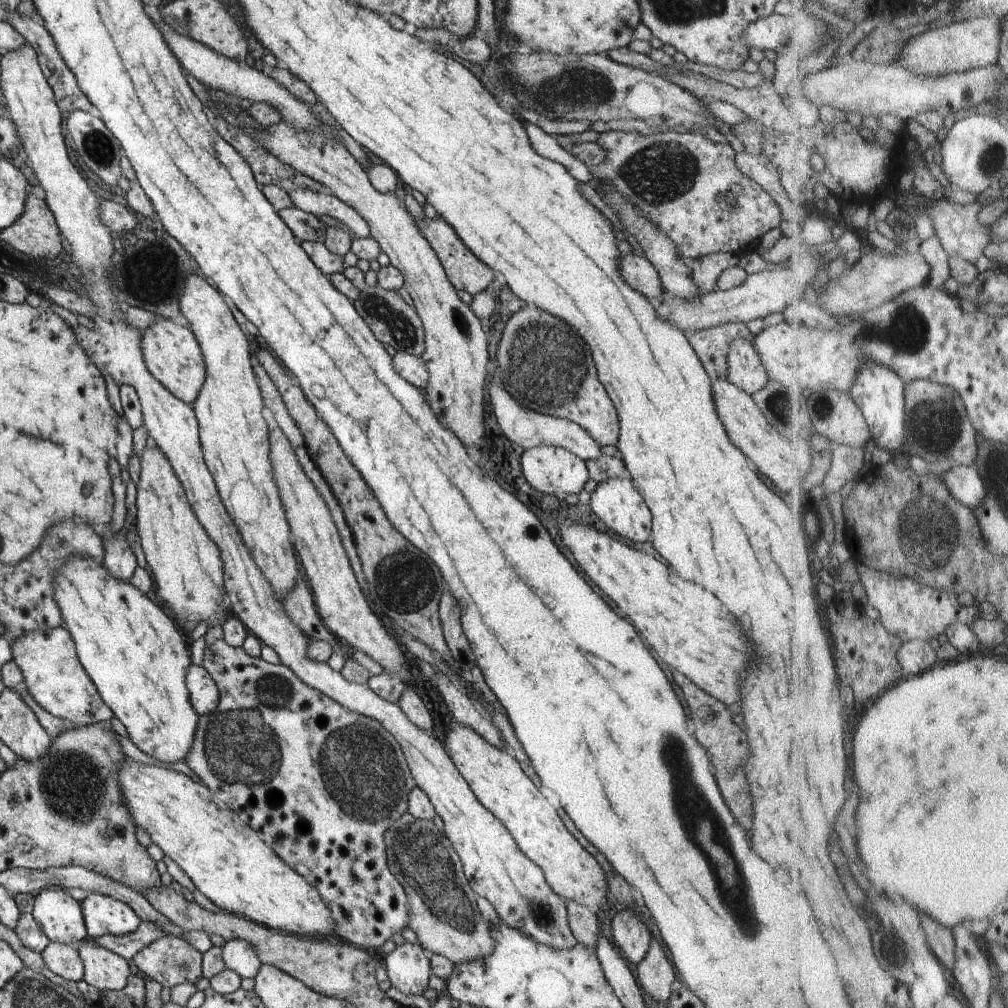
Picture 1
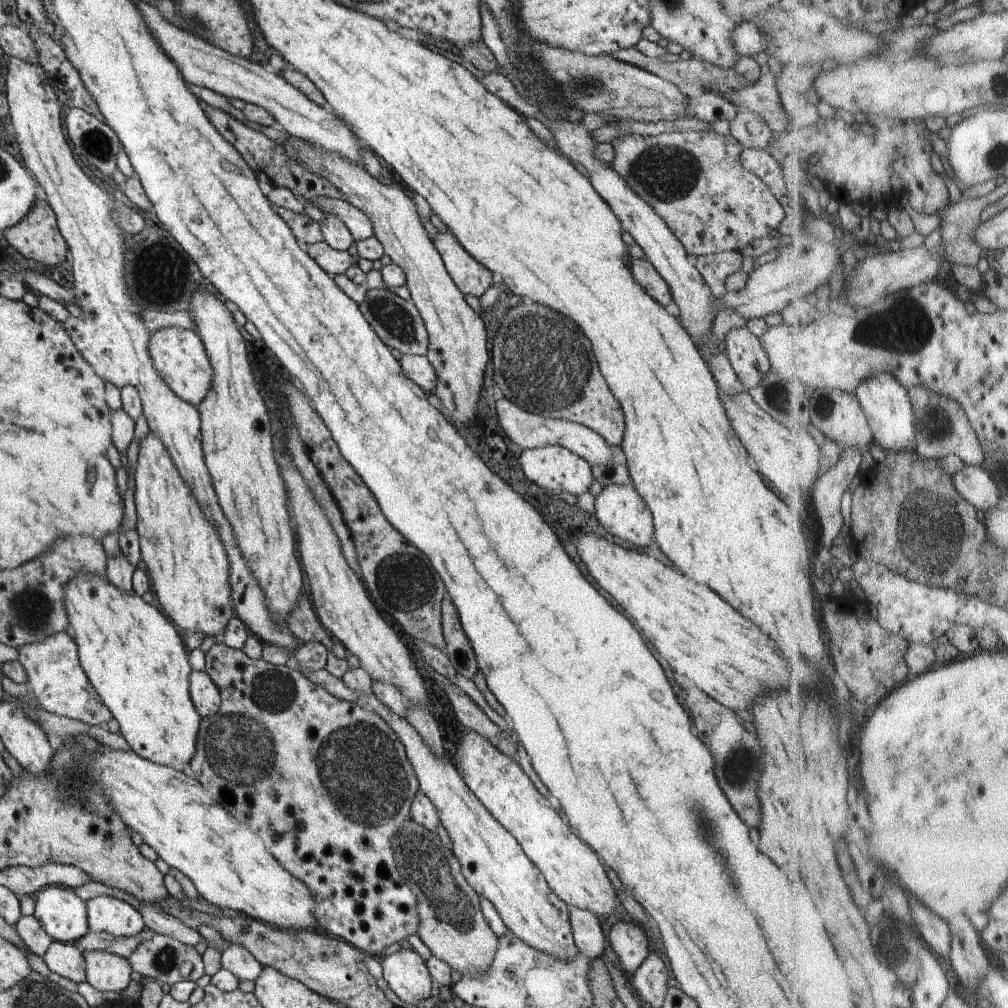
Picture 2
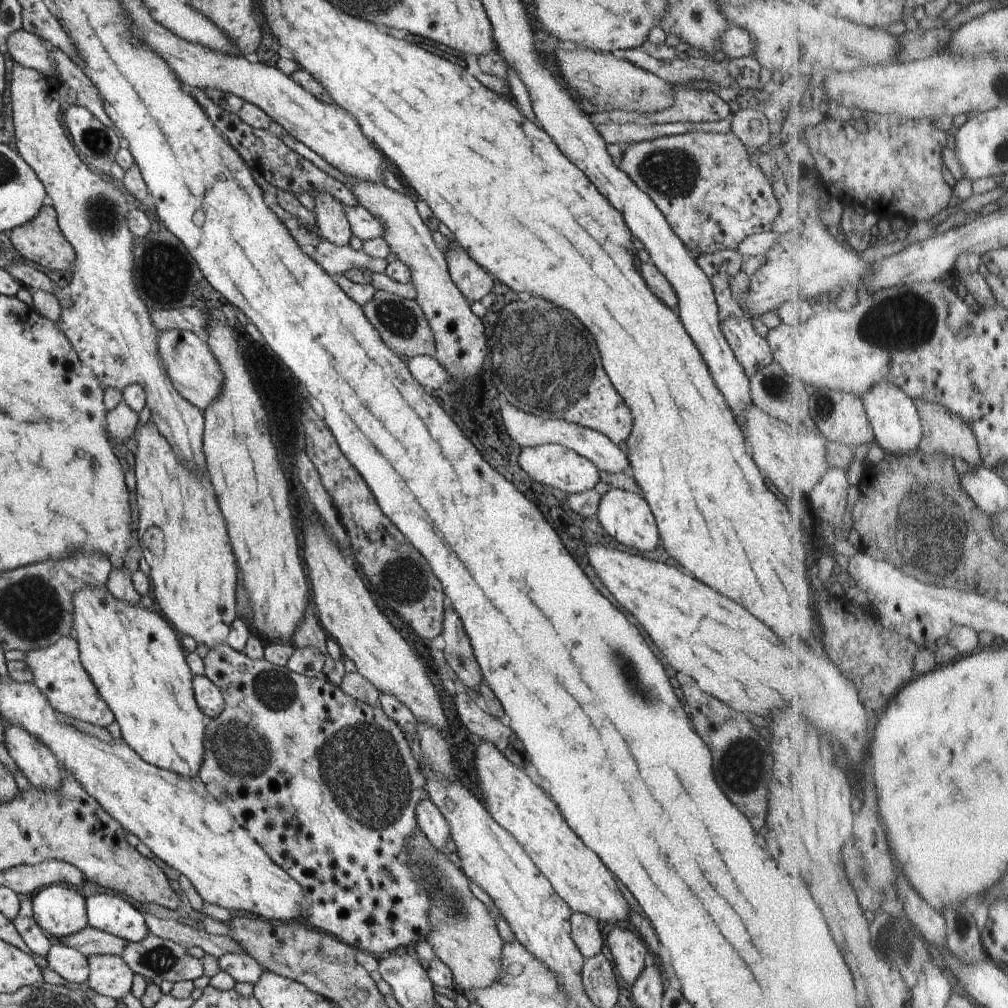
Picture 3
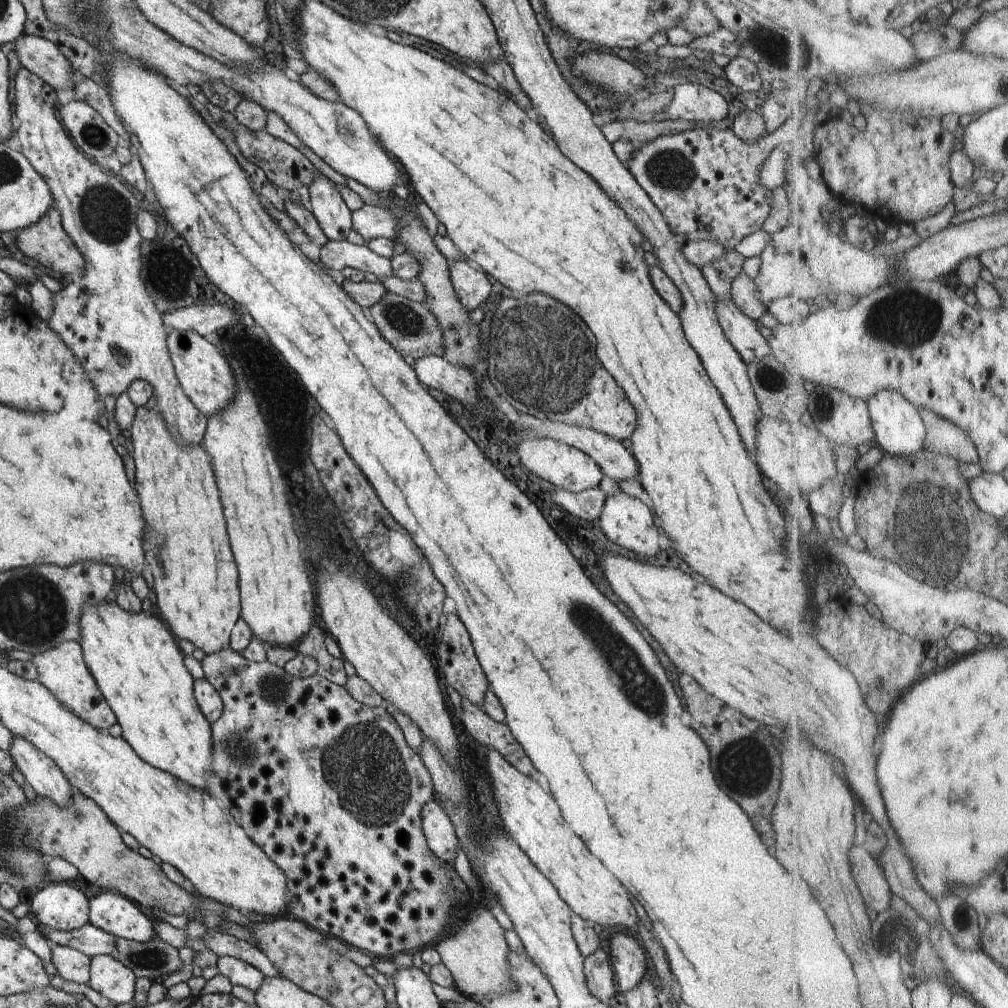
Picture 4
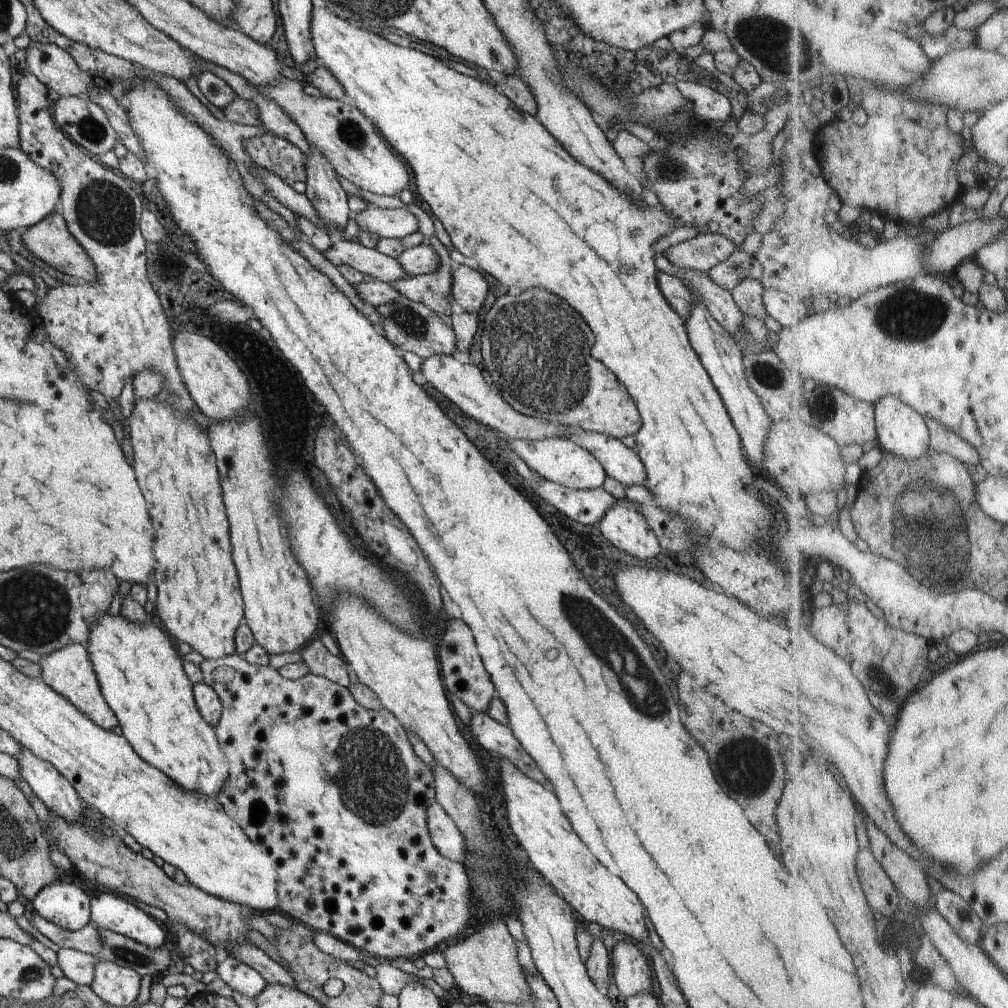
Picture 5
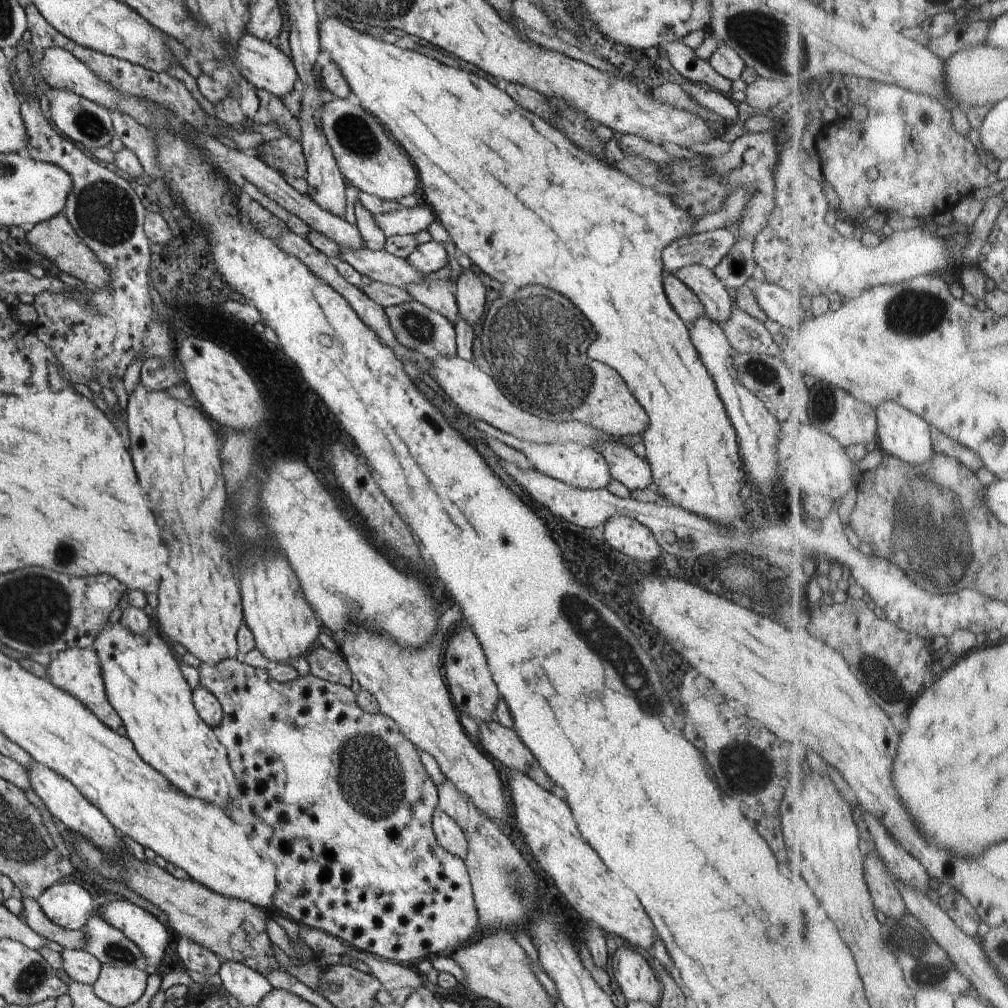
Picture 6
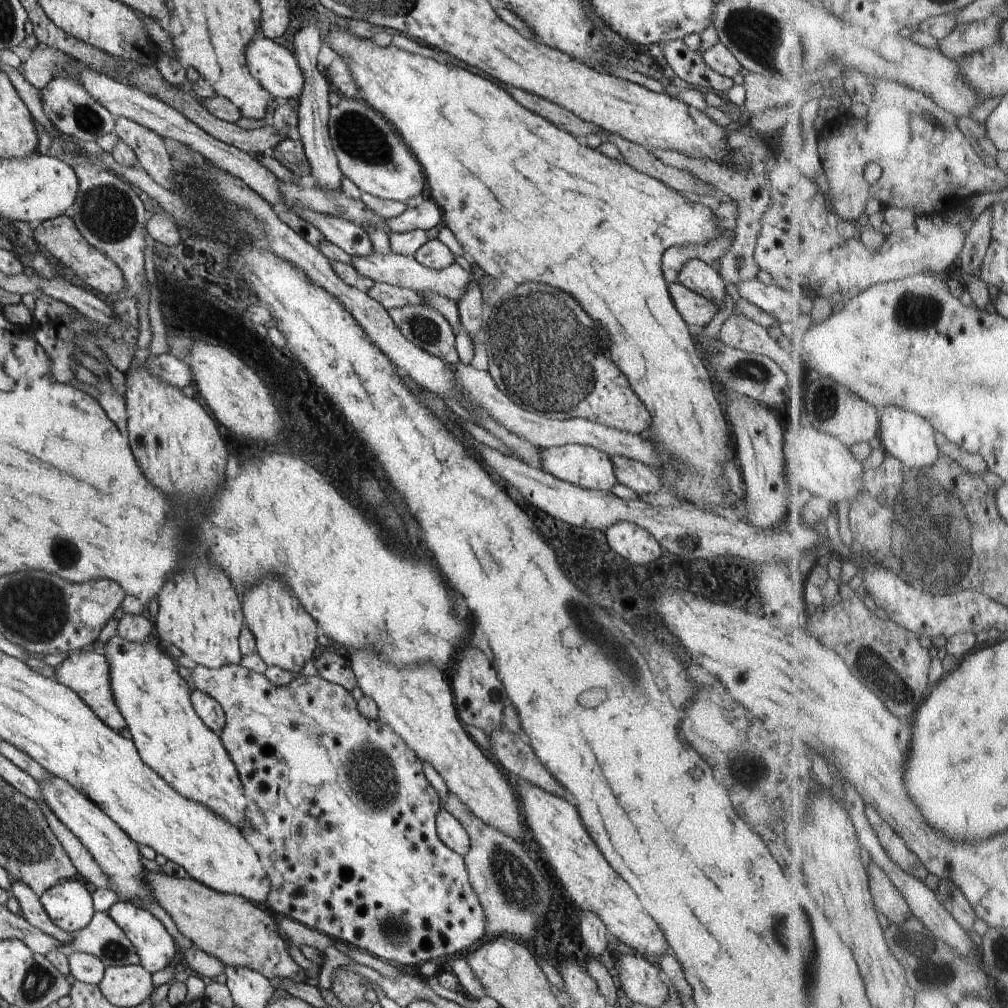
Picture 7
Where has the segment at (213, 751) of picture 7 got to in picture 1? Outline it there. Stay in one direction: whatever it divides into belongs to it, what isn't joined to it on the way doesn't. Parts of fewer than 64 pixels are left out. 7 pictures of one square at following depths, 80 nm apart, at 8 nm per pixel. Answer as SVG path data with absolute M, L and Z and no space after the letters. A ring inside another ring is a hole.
M80 553L70 555L61 566L61 569L55 574L53 578L53 595L56 604L59 606L64 628L71 634L72 640L75 644L75 649L88 676L93 680L96 685L102 700L112 709L114 716L122 722L126 727L131 741L136 744L140 750L146 752L150 756L157 758L166 764L172 764L179 760L184 760L189 748L192 746L194 733L199 721L199 716L192 708L189 694L187 691L185 676L187 668L191 665L190 661L190 645L187 645L180 634L180 630L174 627L174 621L158 604L155 604L145 592L136 588L131 581L118 580L115 576L108 572L108 569L102 564L98 564L93 558L82 556Z

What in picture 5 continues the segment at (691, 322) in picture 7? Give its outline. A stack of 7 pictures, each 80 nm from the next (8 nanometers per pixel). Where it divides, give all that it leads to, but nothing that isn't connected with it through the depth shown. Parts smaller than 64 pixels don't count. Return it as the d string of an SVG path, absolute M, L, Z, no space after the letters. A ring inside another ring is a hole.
M663 271L656 273L656 280L664 298L669 302L674 312L685 320L693 303L693 295L687 286L677 276Z

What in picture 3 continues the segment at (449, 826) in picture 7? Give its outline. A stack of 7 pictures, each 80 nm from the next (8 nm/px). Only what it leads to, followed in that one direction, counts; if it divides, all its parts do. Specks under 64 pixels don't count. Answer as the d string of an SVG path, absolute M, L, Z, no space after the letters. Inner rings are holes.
M432 799L419 800L415 808L417 826L428 840L440 850L445 850L449 833L448 823Z

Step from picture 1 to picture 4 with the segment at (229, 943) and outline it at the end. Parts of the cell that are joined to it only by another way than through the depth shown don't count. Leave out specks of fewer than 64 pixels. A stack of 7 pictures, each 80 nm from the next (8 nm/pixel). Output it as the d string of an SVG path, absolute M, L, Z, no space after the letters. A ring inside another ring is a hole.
M230 955L218 957L216 965L219 972L232 981L233 986L245 986L254 993L260 988L265 977L255 966Z

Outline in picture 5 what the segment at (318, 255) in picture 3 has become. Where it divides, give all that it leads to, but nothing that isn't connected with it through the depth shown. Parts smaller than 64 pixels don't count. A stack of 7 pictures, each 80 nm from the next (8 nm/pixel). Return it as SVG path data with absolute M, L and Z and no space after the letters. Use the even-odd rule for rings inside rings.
M334 238L331 248L322 253L334 266L348 265L359 270L363 275L373 276L378 281L389 284L408 277L395 258L368 248L360 242L347 241L344 238Z

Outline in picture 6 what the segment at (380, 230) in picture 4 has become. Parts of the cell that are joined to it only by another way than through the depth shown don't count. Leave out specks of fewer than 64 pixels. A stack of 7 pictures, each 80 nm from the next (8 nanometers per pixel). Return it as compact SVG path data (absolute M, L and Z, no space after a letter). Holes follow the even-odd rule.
M399 206L398 209L373 215L376 226L383 230L387 237L394 235L416 235L422 230L428 230L431 222L438 221L434 210L426 206L416 207Z

